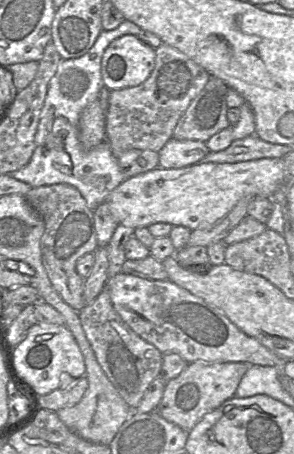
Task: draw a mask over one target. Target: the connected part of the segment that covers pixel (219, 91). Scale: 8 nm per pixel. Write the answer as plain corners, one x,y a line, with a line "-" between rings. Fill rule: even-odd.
210,76
203,90
179,119
173,138
207,142
217,132
229,127
226,103
229,89
223,80

